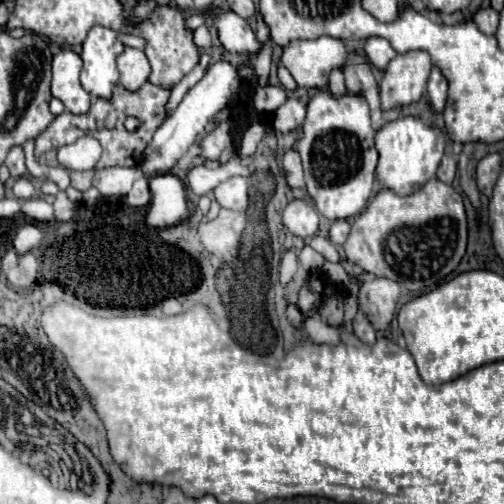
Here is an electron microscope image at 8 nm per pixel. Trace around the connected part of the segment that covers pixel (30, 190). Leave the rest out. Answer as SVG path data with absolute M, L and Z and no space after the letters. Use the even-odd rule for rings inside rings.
M20 177L16 183L14 183L14 197L18 197L18 199L32 199L34 197L34 193L36 193L36 189L34 189L34 185L30 183L30 179L28 177Z

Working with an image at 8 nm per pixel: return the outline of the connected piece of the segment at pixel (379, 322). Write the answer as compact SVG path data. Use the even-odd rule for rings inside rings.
M372 277L364 281L358 301L368 321L376 329L386 329L394 317L398 297L400 297L400 285L396 281L388 277Z

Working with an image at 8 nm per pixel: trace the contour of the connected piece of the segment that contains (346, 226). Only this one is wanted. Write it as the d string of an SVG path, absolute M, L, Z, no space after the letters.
M334 221L332 227L330 227L330 241L336 247L342 247L348 239L348 233L350 233L350 223L348 221Z

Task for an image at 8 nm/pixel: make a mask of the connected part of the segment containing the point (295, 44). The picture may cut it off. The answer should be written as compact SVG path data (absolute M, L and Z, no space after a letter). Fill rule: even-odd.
M318 37L312 41L292 41L282 49L282 65L290 71L300 87L324 89L334 67L342 67L348 49L340 39Z

